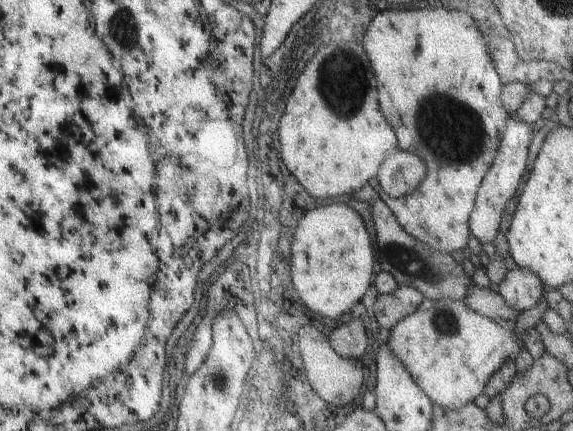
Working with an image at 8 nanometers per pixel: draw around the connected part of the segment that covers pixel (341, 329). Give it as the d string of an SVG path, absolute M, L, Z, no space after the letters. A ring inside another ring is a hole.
M357 314L348 322L339 324L328 335L329 346L340 356L347 358L364 359L369 350L369 341L365 337L363 323Z

